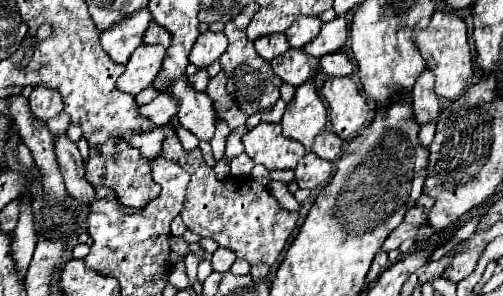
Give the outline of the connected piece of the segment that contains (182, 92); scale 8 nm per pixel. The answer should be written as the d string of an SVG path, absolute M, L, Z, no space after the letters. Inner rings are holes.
M187 76L177 78L171 82L163 94L171 96L177 102L177 118L183 128L193 132L201 140L211 140L215 132L215 114L213 114L213 102L209 102L209 96L205 92L197 92Z

